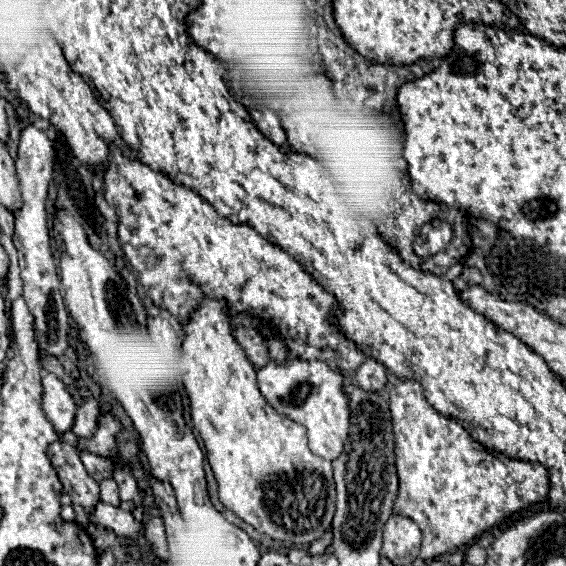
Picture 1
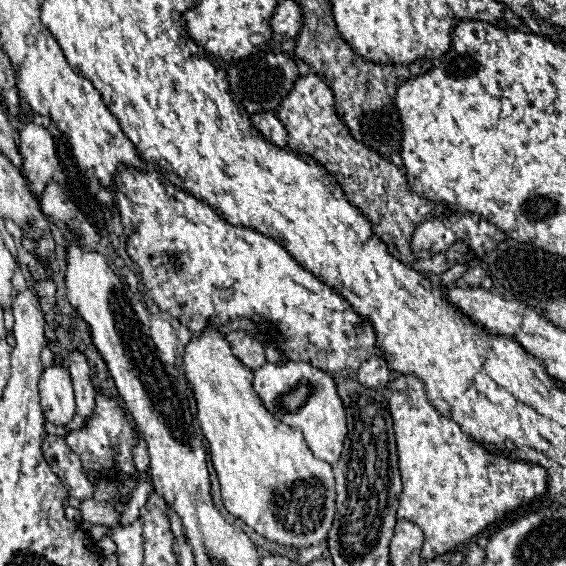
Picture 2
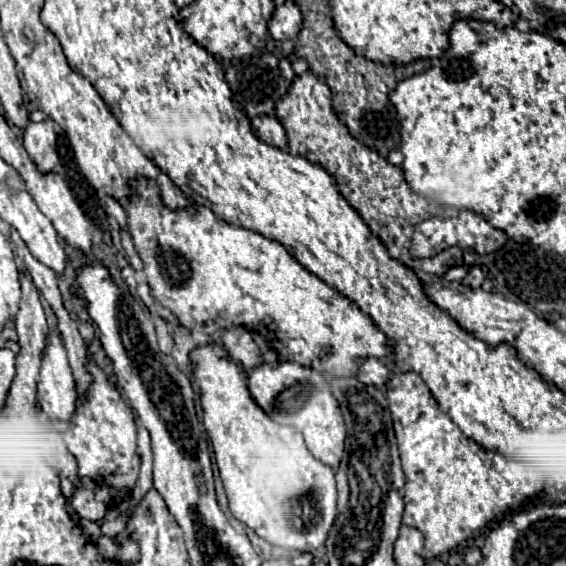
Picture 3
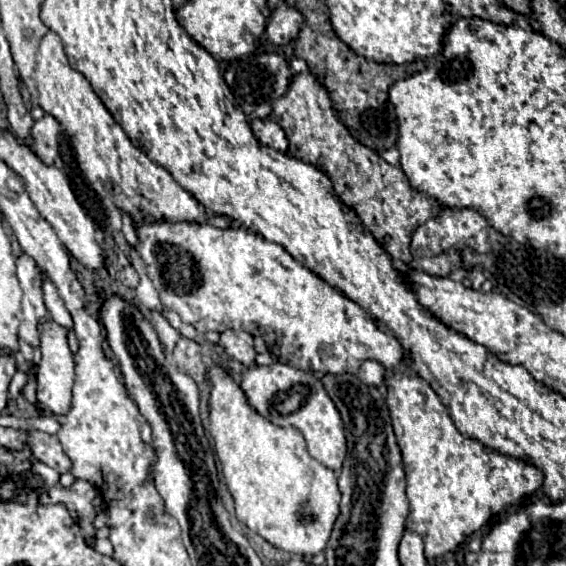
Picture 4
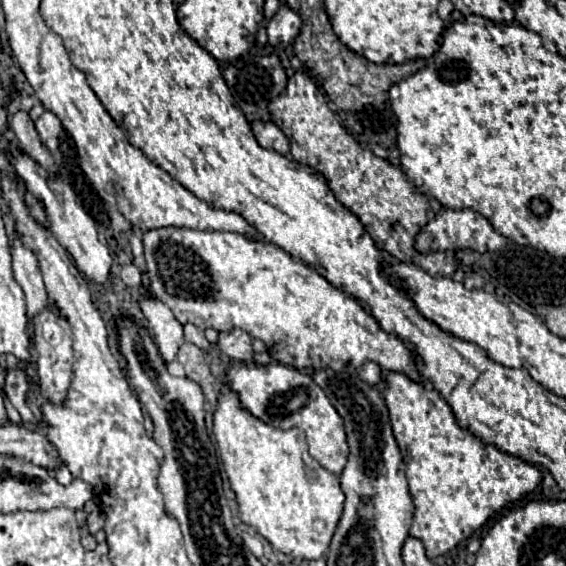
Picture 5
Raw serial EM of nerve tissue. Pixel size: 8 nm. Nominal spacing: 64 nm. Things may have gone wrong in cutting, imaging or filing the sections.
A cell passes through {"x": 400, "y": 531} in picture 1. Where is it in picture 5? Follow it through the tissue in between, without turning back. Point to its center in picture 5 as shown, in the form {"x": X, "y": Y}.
{"x": 414, "y": 554}

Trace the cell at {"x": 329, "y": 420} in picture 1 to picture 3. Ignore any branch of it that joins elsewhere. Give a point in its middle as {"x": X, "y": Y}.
{"x": 293, "y": 395}

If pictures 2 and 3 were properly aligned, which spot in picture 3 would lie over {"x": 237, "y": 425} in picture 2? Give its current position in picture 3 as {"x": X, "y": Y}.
{"x": 237, "y": 425}

